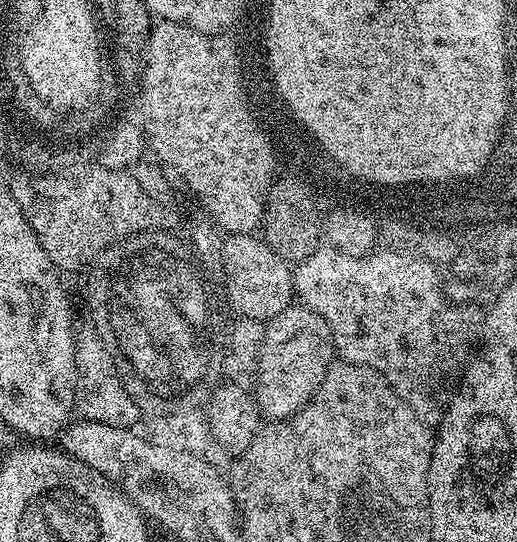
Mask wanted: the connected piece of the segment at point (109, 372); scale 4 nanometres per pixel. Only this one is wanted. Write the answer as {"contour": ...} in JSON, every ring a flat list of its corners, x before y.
{"contour":[[85,324,77,329,74,334,76,340,76,396,75,409,79,417,86,422,101,422,111,426,135,427,136,421,142,418,142,411,136,405,128,390,120,379,118,368,114,364,114,356,106,348,104,339,97,332,96,327]]}

